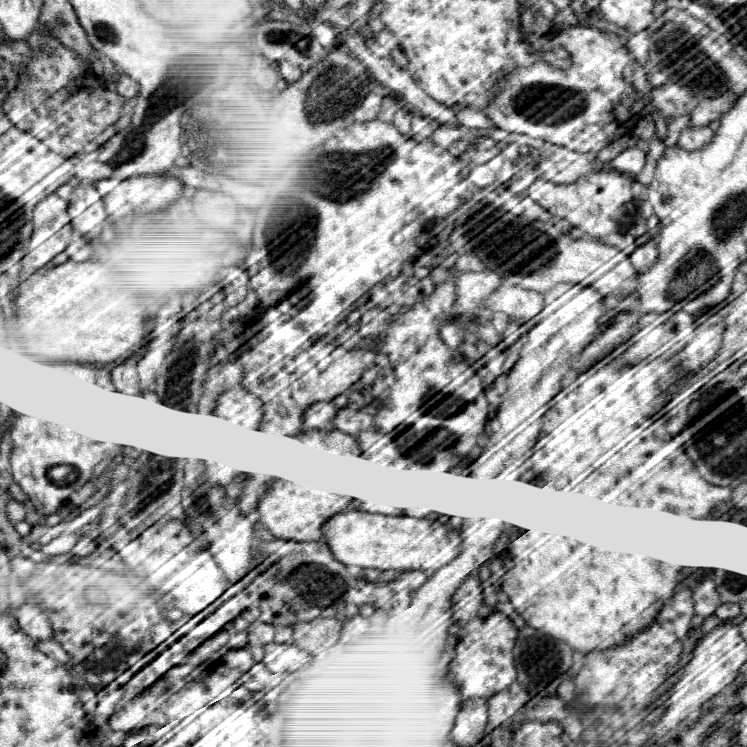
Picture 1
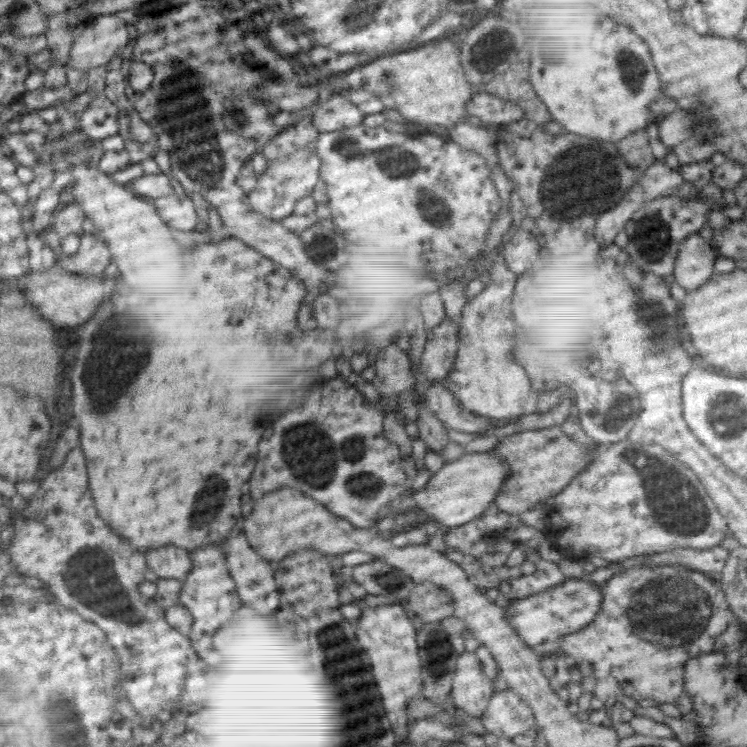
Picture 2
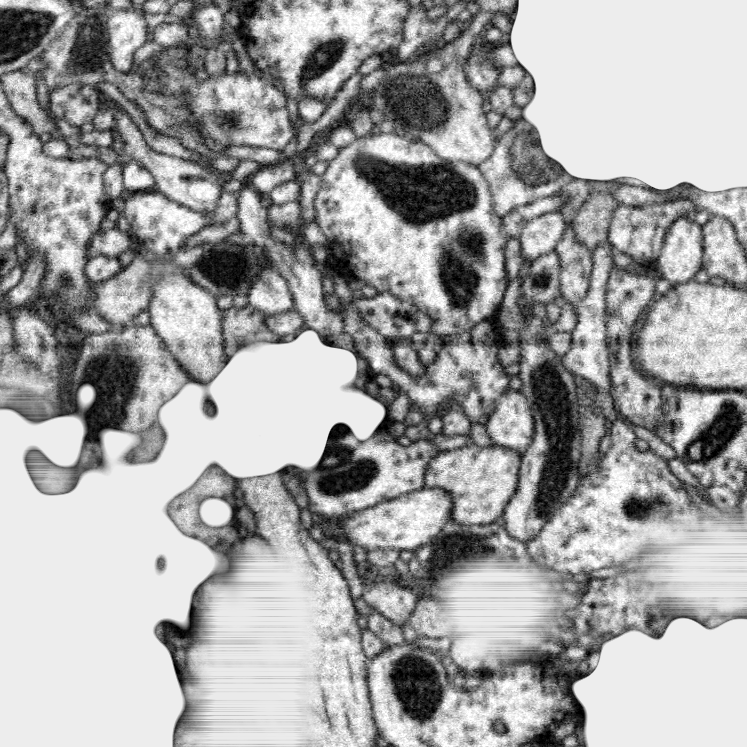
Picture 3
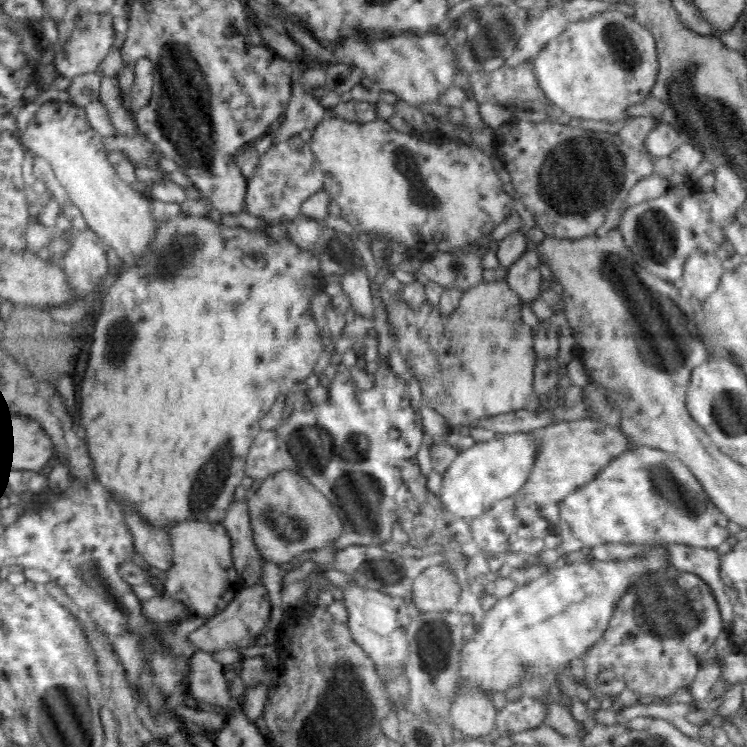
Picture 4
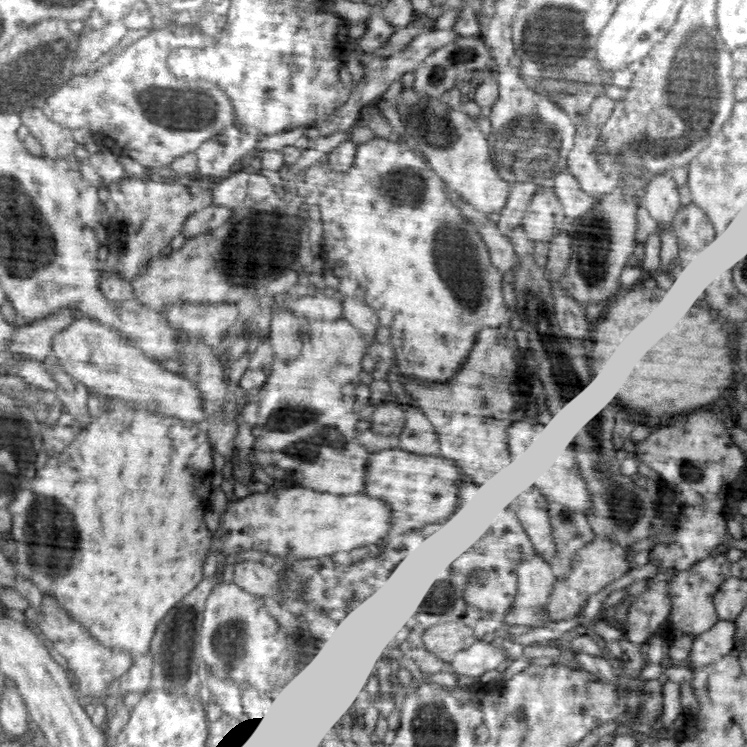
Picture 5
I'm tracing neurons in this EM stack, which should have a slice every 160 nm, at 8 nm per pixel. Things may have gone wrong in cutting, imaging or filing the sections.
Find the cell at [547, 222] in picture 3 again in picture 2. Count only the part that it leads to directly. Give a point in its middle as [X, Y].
[522, 252]

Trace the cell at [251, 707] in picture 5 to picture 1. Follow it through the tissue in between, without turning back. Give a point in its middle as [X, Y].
[469, 724]

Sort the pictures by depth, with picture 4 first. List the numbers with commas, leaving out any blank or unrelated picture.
4, 2, 3, 1, 5

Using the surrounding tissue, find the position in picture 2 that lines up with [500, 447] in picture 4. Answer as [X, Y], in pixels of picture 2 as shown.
[500, 447]

